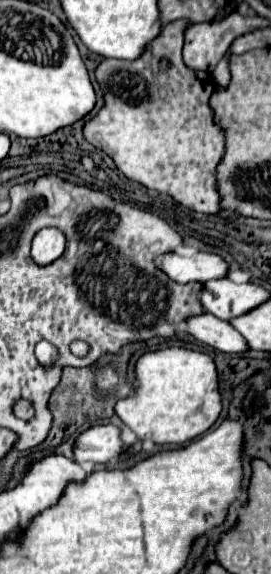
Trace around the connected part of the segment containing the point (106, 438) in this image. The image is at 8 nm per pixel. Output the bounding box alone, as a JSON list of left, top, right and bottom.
[74,425,128,465]

